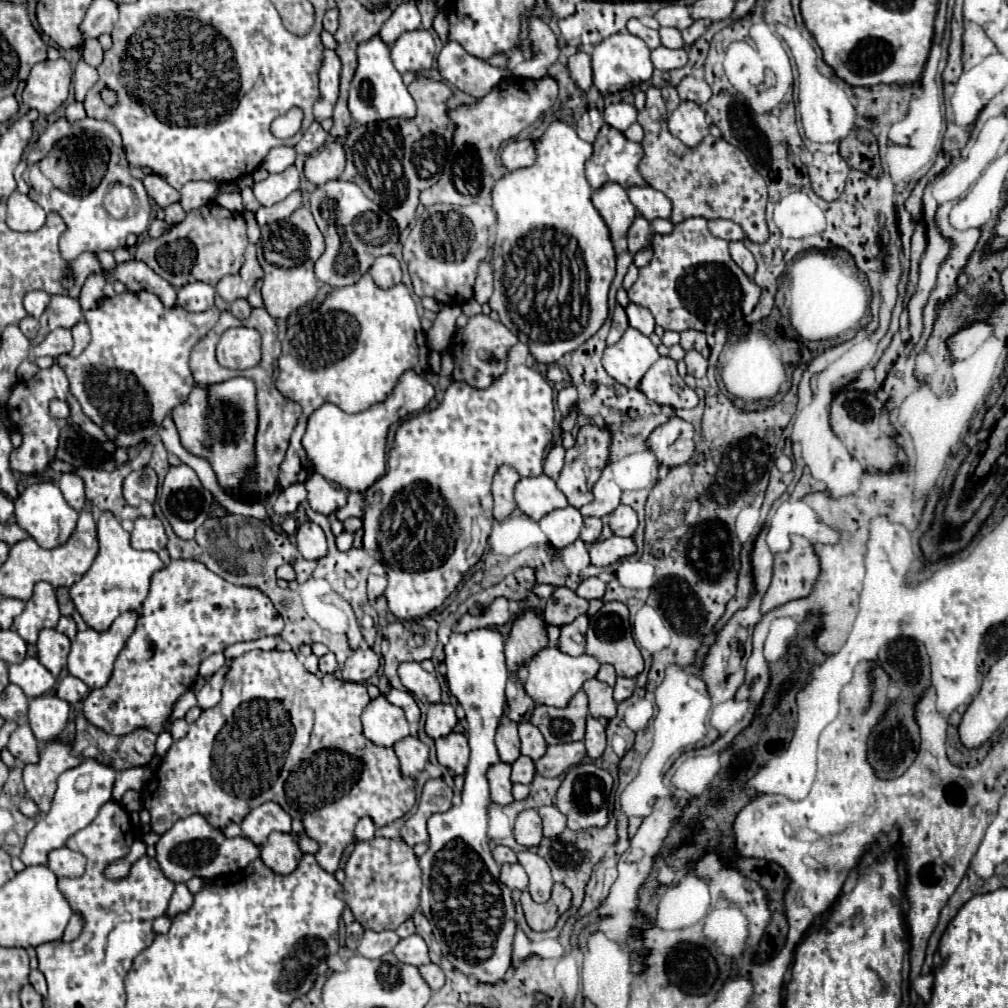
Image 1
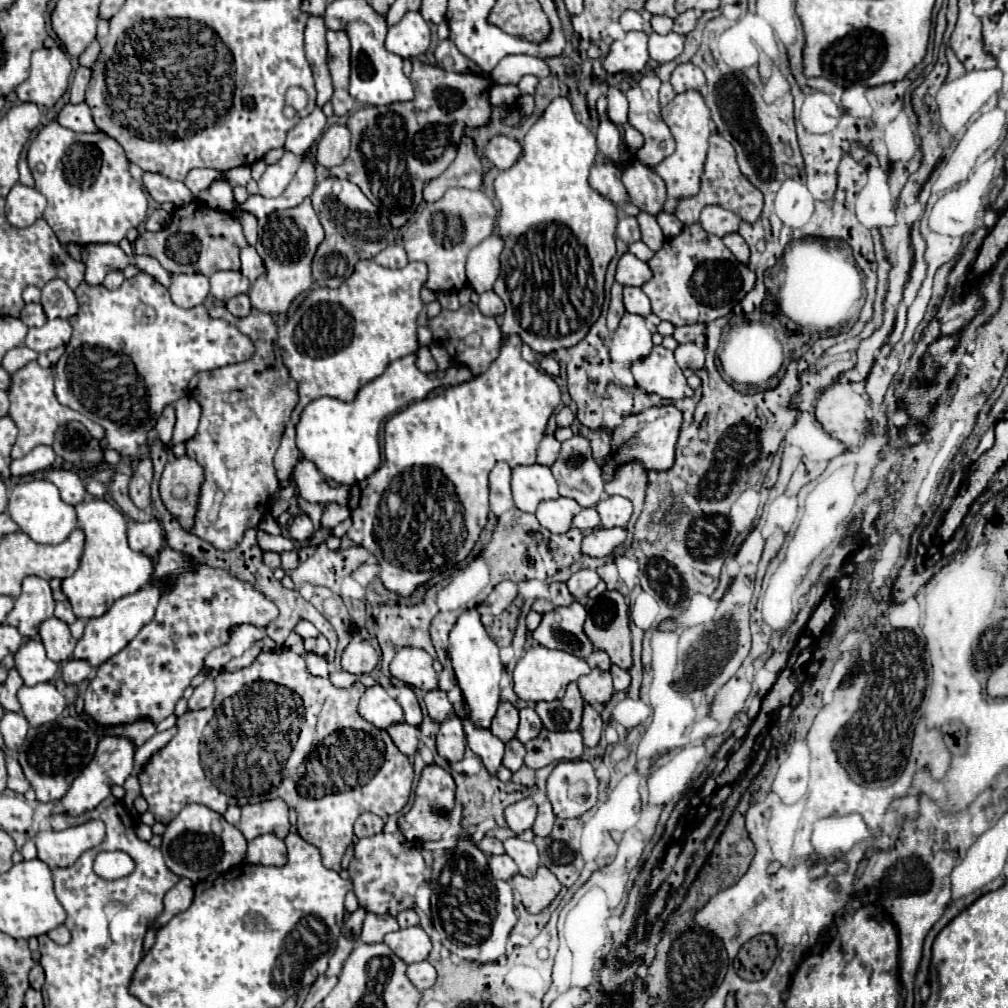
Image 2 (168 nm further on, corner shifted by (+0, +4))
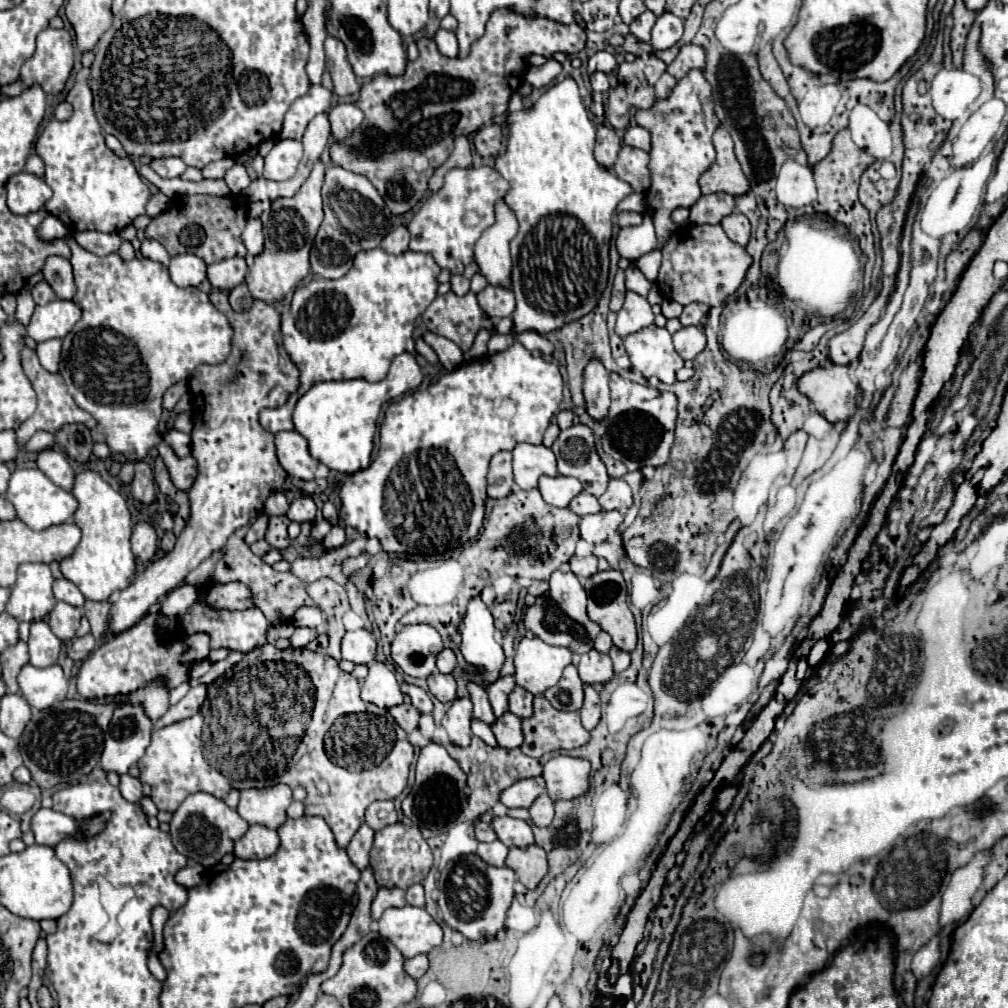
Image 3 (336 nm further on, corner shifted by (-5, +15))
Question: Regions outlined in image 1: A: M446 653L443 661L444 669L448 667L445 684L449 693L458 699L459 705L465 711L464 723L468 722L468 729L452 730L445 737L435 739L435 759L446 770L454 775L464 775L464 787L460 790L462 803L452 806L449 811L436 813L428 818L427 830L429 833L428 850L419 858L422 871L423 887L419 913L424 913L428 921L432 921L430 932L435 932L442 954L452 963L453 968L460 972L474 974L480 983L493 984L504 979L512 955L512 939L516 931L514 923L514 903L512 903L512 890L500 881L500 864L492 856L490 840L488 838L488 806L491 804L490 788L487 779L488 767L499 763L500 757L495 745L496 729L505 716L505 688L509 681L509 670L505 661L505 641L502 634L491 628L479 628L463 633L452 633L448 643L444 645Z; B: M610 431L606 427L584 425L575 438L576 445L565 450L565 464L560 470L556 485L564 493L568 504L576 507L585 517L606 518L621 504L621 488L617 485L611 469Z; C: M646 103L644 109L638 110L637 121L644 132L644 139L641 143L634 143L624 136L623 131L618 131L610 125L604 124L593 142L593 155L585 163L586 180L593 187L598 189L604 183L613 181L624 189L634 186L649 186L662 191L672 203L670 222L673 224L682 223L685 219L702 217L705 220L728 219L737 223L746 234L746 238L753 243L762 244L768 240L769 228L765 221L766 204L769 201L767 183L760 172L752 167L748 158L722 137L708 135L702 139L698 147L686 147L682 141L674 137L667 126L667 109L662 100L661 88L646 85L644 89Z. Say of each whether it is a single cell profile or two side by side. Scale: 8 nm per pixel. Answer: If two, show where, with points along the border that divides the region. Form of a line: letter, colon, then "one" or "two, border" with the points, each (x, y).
A: two, border (464, 730), (469, 749), (468, 761), (464, 771), (465, 775)
B: two, border (609, 463), (602, 469), (593, 484), (593, 498), (579, 510)
C: two, border (642, 144), (643, 157), (639, 161), (638, 171), (648, 185)

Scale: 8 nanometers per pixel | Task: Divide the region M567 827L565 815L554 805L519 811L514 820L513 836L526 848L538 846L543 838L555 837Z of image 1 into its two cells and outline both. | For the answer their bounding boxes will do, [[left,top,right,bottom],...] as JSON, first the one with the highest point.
[[538,805,567,838],[513,808,542,848]]

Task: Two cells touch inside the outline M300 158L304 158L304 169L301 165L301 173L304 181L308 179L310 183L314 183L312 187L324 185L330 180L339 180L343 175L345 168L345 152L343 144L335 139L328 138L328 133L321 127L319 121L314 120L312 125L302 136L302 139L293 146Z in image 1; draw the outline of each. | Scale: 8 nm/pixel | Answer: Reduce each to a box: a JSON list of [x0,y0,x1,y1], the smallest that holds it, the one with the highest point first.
[[293,120,328,158],[301,139,345,187]]

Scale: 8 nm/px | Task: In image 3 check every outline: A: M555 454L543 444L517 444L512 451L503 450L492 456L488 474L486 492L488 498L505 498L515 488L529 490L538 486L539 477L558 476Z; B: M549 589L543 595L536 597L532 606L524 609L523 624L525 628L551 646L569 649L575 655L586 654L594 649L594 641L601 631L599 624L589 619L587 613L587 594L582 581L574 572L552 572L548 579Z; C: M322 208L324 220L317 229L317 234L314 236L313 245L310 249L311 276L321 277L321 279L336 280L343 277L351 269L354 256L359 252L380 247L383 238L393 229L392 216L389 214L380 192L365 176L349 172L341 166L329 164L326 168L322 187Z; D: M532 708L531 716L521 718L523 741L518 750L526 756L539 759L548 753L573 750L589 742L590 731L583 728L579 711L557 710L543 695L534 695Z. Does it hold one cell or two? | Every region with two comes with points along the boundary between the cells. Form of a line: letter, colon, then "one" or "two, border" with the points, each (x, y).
A: two, border (511, 451), (511, 470), (515, 487)
B: one
C: one
D: one

